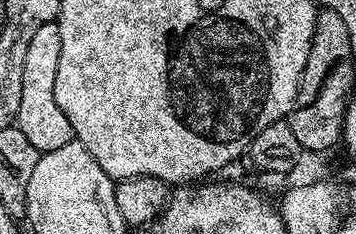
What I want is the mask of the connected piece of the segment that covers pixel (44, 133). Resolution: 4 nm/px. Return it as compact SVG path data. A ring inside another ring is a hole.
M57 23L45 24L32 34L28 41L28 51L24 54L24 78L20 82L20 110L16 127L36 146L39 154L60 150L72 142L74 131L68 114L56 106L56 70L60 67L60 30Z

